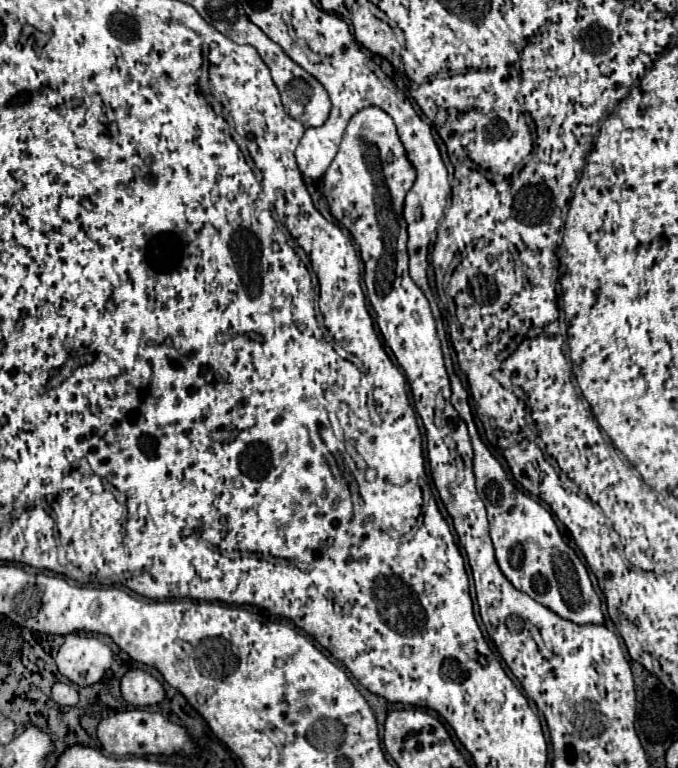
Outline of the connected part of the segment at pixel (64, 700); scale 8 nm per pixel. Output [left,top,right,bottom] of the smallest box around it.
[52,682,78,706]

